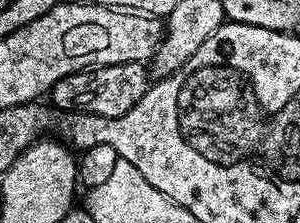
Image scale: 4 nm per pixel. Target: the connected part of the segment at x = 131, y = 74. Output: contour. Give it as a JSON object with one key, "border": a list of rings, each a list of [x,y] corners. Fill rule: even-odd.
{"border":[[[142,61],[133,63],[117,63],[116,65],[97,65],[90,69],[84,69],[82,73],[70,73],[56,83],[49,94],[49,101],[56,110],[67,109],[68,114],[96,113],[106,117],[125,115],[137,99],[145,95],[149,88],[149,69]]]}

